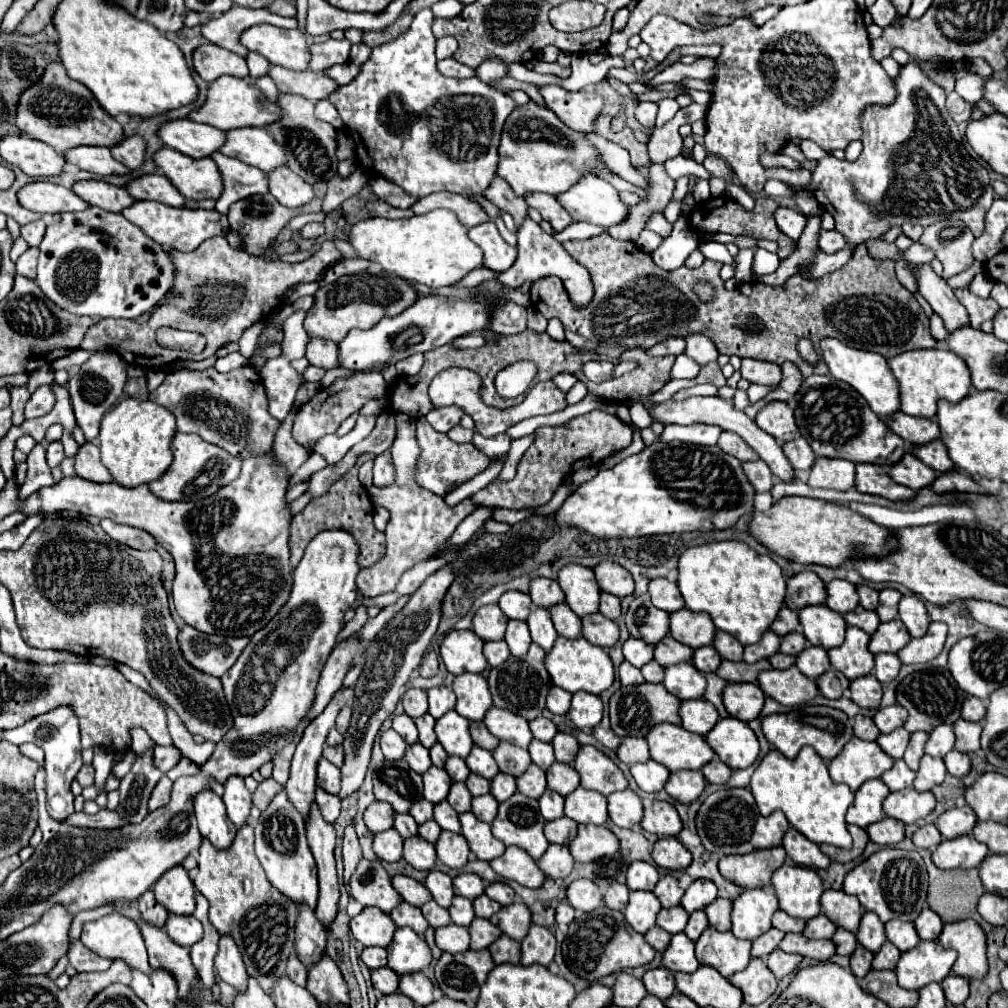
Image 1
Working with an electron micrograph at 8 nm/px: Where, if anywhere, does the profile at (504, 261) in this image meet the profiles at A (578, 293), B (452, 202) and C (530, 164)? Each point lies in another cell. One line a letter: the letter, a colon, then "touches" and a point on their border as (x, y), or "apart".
A: touches (514, 260)
B: touches (479, 223)
C: apart

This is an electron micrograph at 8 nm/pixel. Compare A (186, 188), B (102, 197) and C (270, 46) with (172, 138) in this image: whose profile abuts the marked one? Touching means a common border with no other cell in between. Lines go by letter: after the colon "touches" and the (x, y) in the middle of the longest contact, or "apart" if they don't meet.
A: touches (186, 155)
B: apart
C: apart

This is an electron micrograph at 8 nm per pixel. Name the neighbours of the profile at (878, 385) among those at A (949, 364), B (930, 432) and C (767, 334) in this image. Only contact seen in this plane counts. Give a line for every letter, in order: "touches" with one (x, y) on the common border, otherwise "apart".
A: touches (898, 384)
B: touches (893, 415)
C: touches (852, 347)

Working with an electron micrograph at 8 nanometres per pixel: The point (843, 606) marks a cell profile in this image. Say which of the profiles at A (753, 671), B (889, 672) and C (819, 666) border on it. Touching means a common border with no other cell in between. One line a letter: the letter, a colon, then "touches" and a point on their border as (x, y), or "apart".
A: apart
B: apart
C: apart

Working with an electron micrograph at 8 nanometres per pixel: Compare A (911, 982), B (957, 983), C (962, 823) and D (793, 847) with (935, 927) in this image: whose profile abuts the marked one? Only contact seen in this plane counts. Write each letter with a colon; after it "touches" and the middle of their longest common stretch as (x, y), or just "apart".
A: touches (929, 940)
B: apart
C: apart
D: apart

